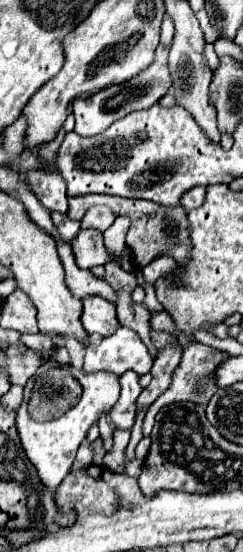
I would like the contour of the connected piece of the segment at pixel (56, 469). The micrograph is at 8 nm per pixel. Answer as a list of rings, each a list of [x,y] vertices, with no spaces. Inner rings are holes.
[[[65,365],[65,369],[79,379],[81,387],[83,387],[83,395],[79,399],[79,403],[75,407],[71,407],[65,415],[61,415],[59,419],[53,421],[45,421],[39,423],[35,419],[29,417],[27,407],[19,407],[17,411],[17,431],[23,443],[23,449],[29,457],[29,461],[35,465],[41,481],[49,487],[49,489],[57,489],[59,483],[65,479],[65,475],[71,469],[71,463],[75,461],[77,449],[81,445],[81,441],[85,439],[89,427],[93,423],[97,423],[97,419],[111,411],[111,407],[117,403],[119,399],[119,377],[111,375],[111,371],[97,371],[87,375],[83,369],[77,369],[73,365]]]

